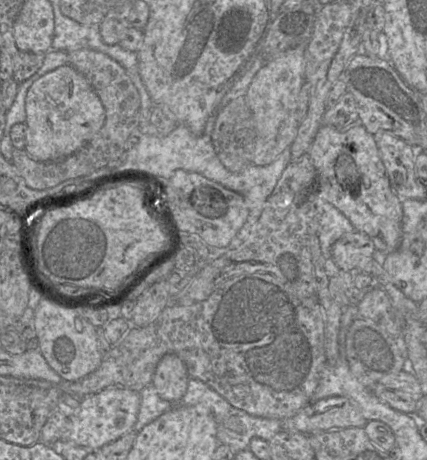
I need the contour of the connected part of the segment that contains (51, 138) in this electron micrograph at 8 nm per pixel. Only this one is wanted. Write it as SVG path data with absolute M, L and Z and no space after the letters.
M70 64L46 73L29 88L26 100L25 151L39 162L68 157L87 144L103 127L105 108L88 80Z

